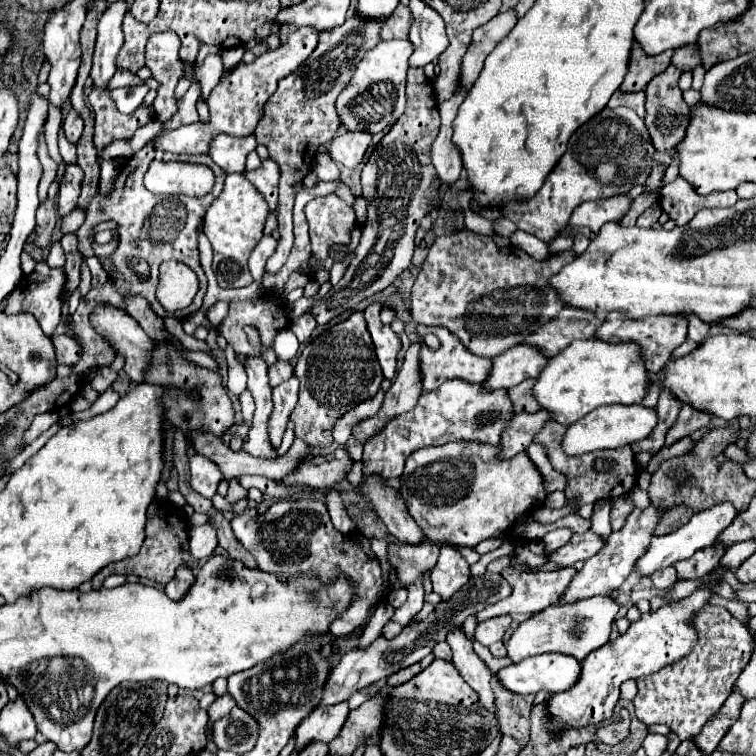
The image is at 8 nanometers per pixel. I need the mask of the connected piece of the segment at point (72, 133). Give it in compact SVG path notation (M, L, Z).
M71 109L71 111L65 115L65 119L63 119L63 129L65 129L65 135L67 135L67 139L69 139L71 143L77 143L77 141L79 141L81 133L83 133L83 119L81 119L81 115L79 115L75 109Z

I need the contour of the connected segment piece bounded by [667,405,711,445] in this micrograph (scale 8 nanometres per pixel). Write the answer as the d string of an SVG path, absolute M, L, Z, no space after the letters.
M683 405L681 407L681 413L677 417L677 423L673 425L673 429L669 429L669 437L667 437L667 445L679 441L681 437L687 437L691 435L693 431L701 429L701 427L707 427L711 421L711 415L705 413L705 411L699 411L695 409L693 405Z

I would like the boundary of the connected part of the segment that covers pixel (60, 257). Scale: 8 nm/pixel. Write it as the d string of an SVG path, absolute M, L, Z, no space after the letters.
M53 241L51 247L49 247L47 265L49 265L49 267L63 267L63 265L65 265L65 253L63 253L59 241Z

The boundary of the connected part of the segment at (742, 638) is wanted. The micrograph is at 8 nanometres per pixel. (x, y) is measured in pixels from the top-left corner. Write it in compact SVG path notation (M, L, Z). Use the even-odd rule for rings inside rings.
M707 605L697 615L697 635L699 643L685 661L677 661L655 673L639 677L639 693L633 699L635 713L645 725L663 723L681 741L697 737L711 715L721 709L725 699L733 693L739 673L749 663L755 645L753 635L745 629L745 625L735 621L727 609L713 605Z

